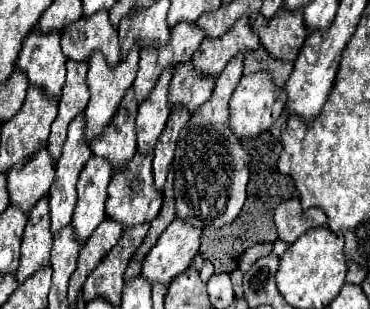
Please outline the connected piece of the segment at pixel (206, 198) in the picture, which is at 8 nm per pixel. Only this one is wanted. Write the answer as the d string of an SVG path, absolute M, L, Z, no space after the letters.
M236 56L222 72L222 76L218 76L216 86L214 86L214 96L198 110L198 116L192 116L186 124L186 128L182 130L182 136L178 138L176 144L176 156L174 156L174 196L176 196L176 216L180 220L186 220L192 226L200 226L204 228L208 224L208 228L212 230L220 230L228 224L232 224L244 202L246 202L246 184L248 184L248 162L250 156L244 152L240 140L236 140L228 128L228 100L232 96L232 92L236 90L240 78L242 78L242 56Z

